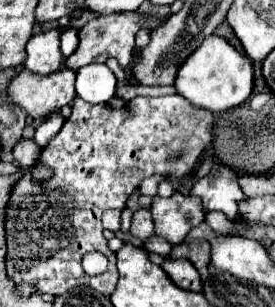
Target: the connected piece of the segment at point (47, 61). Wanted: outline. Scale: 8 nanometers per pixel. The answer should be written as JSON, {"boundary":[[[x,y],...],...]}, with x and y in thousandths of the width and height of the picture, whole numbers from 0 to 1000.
{"boundary":[[[215,94],[120,114],[113,134],[98,140],[91,225],[105,225],[127,244],[178,244],[193,231],[215,231],[229,212],[215,121],[222,121]]]}

